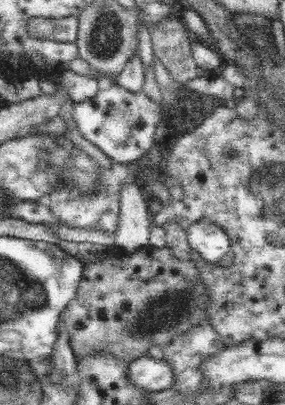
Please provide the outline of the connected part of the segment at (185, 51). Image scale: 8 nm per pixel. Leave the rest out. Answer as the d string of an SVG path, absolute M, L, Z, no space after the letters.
M164 20L151 30L152 49L166 67L171 80L180 85L197 78L197 64L189 30L183 20Z

